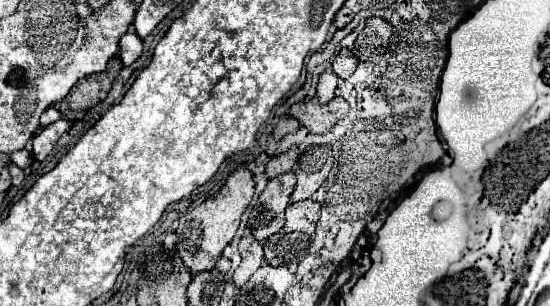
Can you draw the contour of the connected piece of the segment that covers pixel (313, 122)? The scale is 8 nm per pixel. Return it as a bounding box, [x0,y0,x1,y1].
[291,96,349,134]

